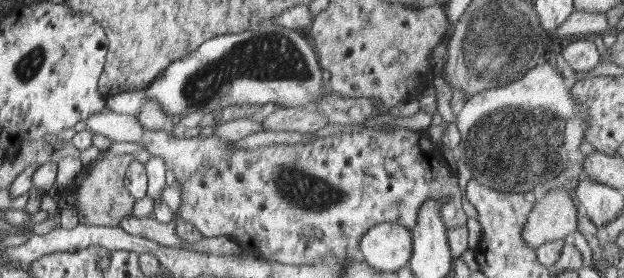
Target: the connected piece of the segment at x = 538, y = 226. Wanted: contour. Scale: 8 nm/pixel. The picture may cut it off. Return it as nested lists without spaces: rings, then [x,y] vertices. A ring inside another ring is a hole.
[[[551,189],[533,205],[521,236],[533,250],[552,240],[570,239],[577,230],[576,213],[570,189]]]

